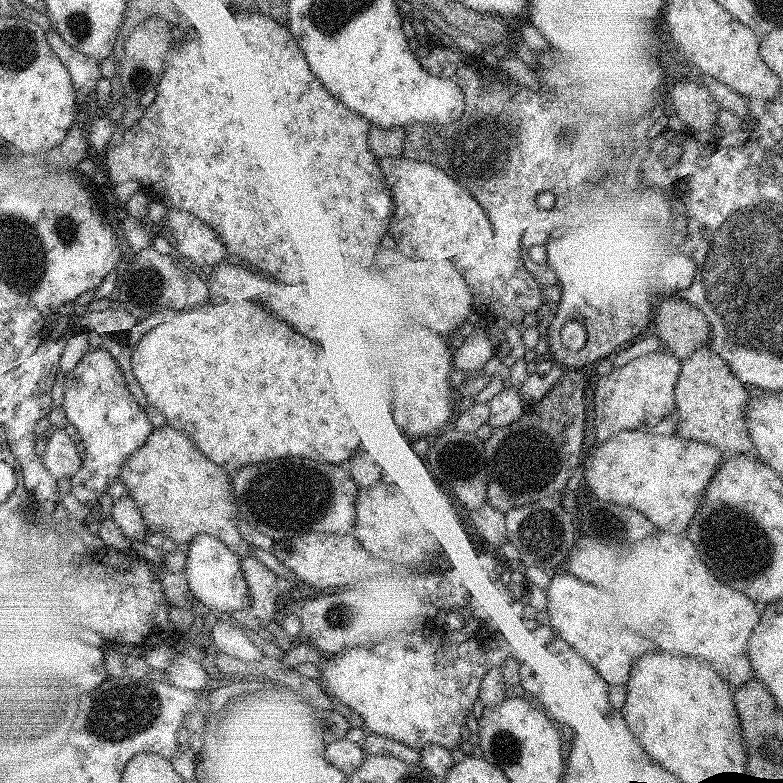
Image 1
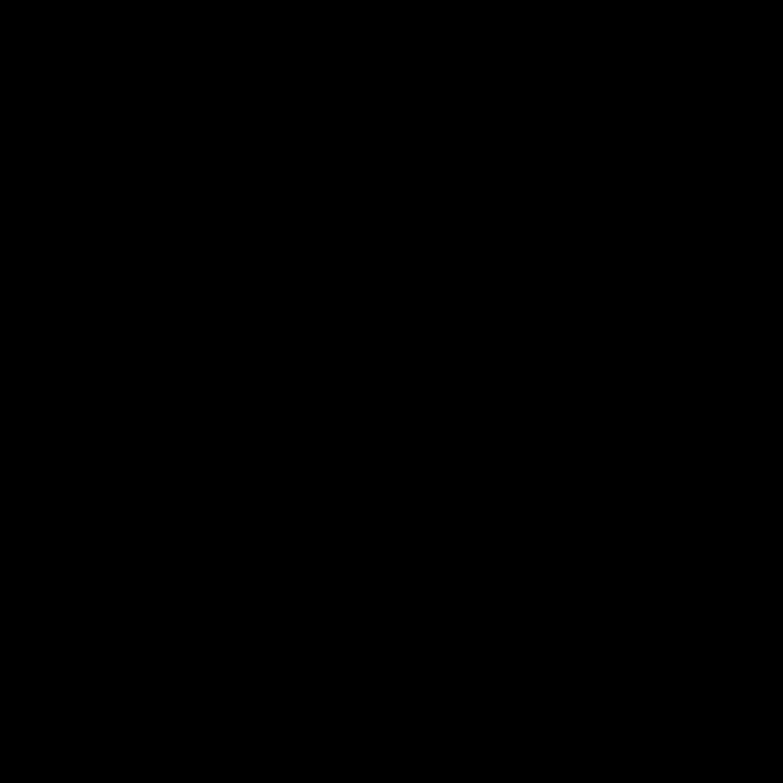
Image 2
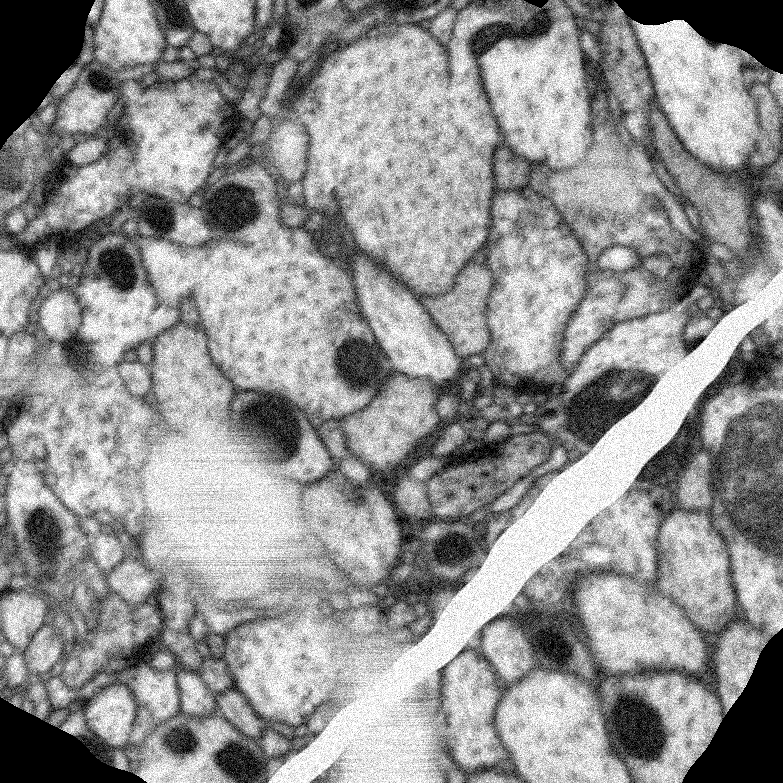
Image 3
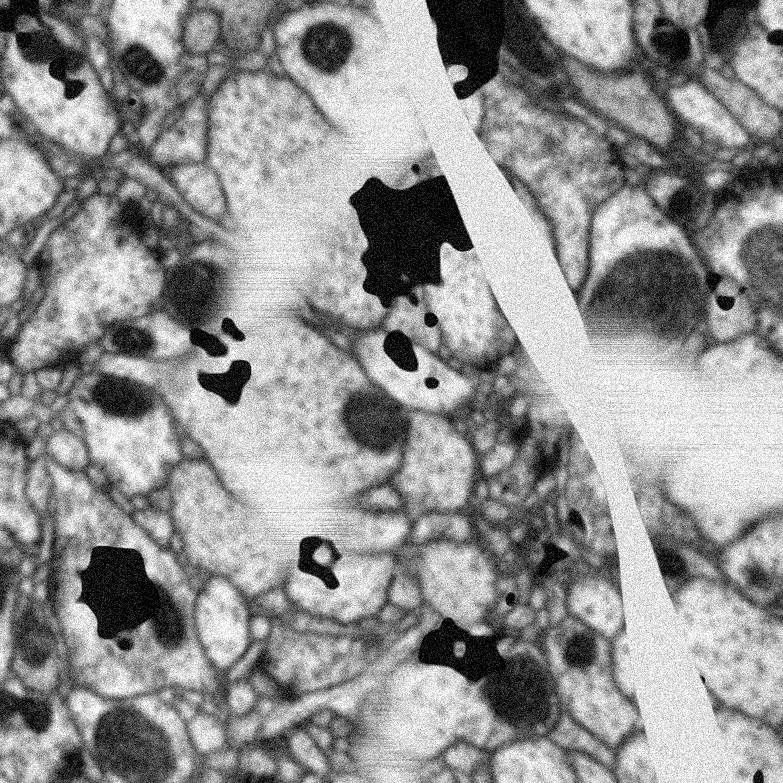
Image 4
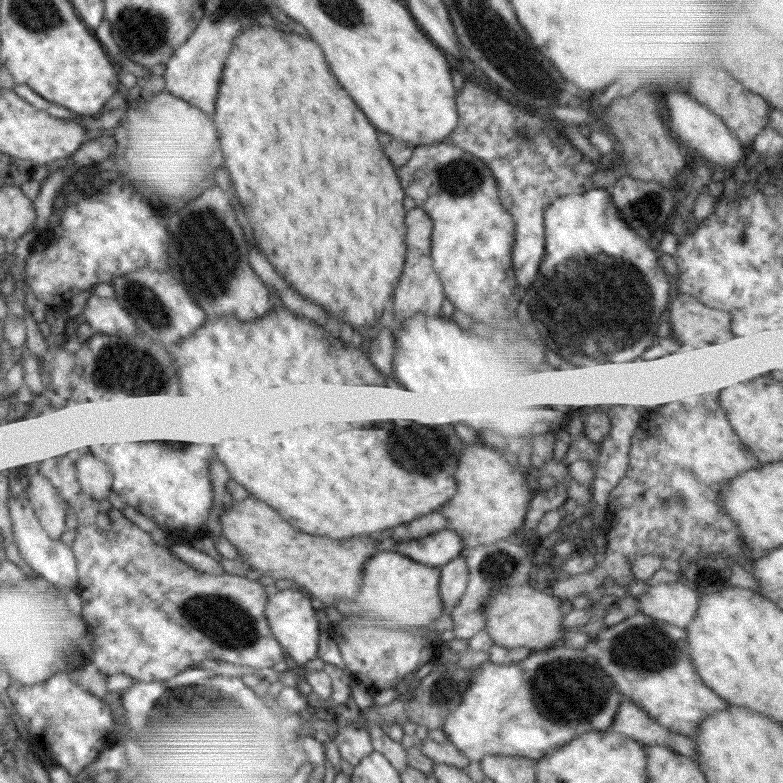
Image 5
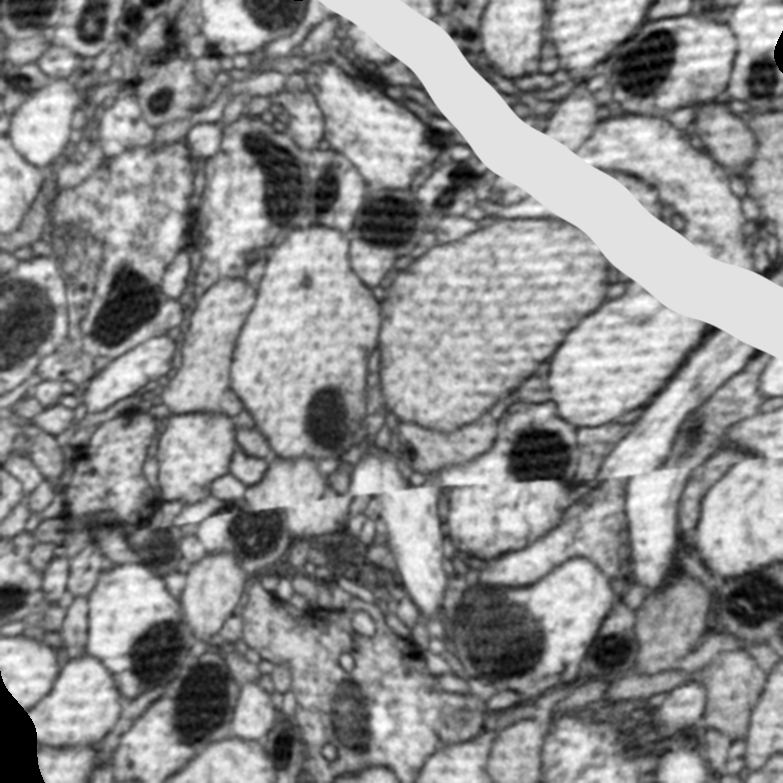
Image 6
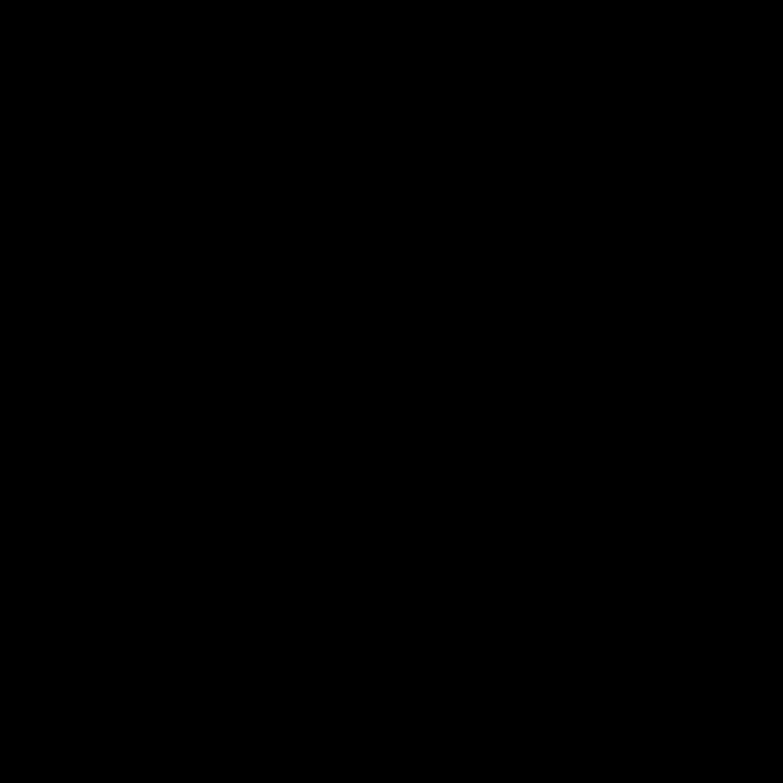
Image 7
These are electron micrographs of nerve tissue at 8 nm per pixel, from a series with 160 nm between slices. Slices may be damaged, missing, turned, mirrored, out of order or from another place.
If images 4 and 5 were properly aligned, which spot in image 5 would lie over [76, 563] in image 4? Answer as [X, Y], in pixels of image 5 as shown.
[99, 590]

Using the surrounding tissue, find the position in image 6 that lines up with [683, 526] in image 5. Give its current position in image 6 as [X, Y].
[331, 694]

